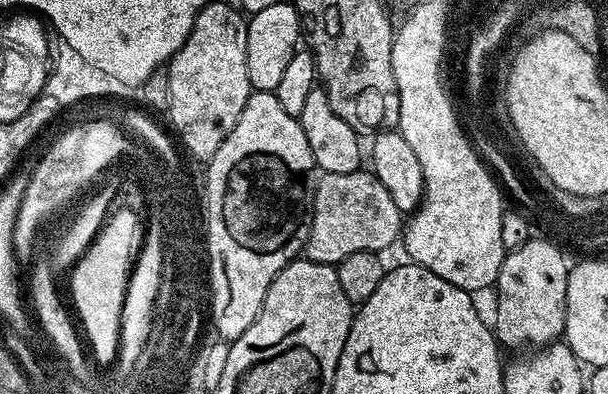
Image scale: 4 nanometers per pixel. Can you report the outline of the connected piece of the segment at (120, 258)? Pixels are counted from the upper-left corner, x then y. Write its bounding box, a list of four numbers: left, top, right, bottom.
[69,208,144,368]

